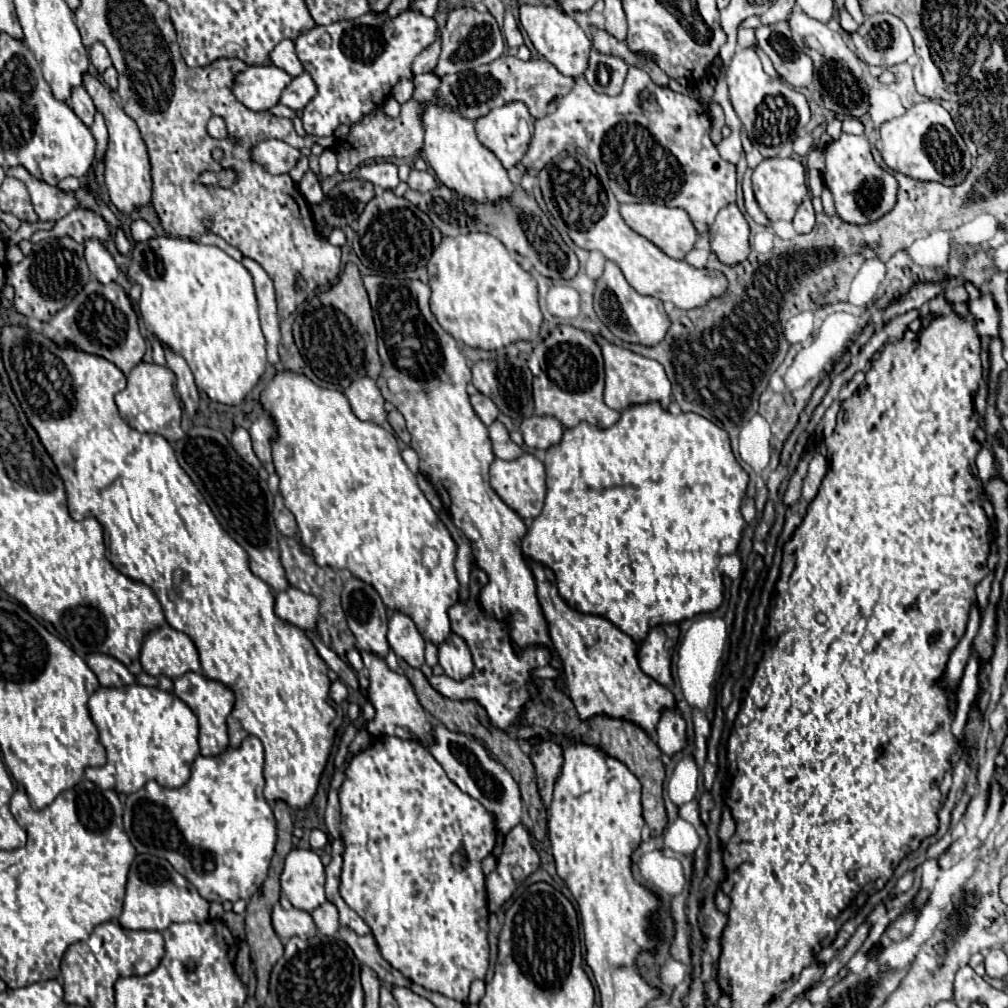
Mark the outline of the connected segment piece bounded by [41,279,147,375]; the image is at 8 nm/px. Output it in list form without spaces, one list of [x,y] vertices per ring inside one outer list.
[[[91,279],[69,305],[57,311],[51,321],[41,325],[41,335],[55,341],[57,345],[71,345],[77,351],[103,357],[117,365],[125,375],[129,375],[129,371],[141,363],[147,349],[131,299],[115,281],[103,285],[97,279]]]

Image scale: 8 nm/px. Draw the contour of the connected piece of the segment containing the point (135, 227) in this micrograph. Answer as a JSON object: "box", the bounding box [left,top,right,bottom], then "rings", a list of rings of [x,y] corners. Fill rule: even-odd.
{"box":[129,219,157,243],"rings":[[[137,219],[131,227],[129,227],[129,235],[131,235],[131,239],[133,241],[141,241],[141,243],[147,243],[151,237],[155,237],[157,233],[155,233],[155,229],[147,223],[147,221],[143,221],[143,219]]]}

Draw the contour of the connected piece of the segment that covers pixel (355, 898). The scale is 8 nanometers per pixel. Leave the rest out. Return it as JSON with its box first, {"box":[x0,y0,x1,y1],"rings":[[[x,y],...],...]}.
{"box":[339,737,495,1001],"rings":[[[381,737],[375,739],[373,747],[357,753],[347,771],[345,781],[339,789],[339,801],[341,801],[341,835],[345,843],[343,853],[343,873],[341,873],[341,897],[345,903],[365,919],[365,923],[371,927],[373,937],[379,945],[379,951],[383,959],[401,971],[411,983],[417,983],[429,991],[441,993],[455,1001],[467,1001],[469,997],[469,985],[475,979],[483,979],[489,967],[489,943],[487,943],[487,893],[485,893],[485,875],[481,871],[481,859],[487,857],[495,845],[495,827],[493,827],[493,815],[481,807],[473,797],[465,795],[455,783],[449,783],[449,777],[445,775],[443,767],[433,759],[433,755],[421,747],[419,743],[409,743],[397,737]]]}

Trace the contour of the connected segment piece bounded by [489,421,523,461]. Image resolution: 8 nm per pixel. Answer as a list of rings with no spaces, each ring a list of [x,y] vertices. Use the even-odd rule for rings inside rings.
[[[495,421],[493,425],[489,425],[489,435],[491,435],[491,443],[493,443],[495,457],[505,459],[505,461],[513,461],[513,459],[517,459],[523,453],[521,447],[517,447],[511,441],[509,431],[505,429],[505,425],[501,421]]]

